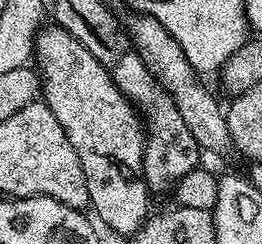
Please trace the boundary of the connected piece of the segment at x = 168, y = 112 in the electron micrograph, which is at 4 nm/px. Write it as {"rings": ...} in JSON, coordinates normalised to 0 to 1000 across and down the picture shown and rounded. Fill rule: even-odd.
{"rings":[[[382,70],[363,102],[344,107],[340,127],[363,156],[366,180],[393,193],[366,213],[378,258],[416,295],[424,328],[454,373],[542,463],[553,582],[538,713],[565,770],[580,787],[649,779],[706,709],[756,689],[760,635],[767,635],[760,590],[733,561],[660,410],[550,266],[481,123],[454,119],[431,86]],[[393,127],[408,127],[408,143],[393,143]]]}

